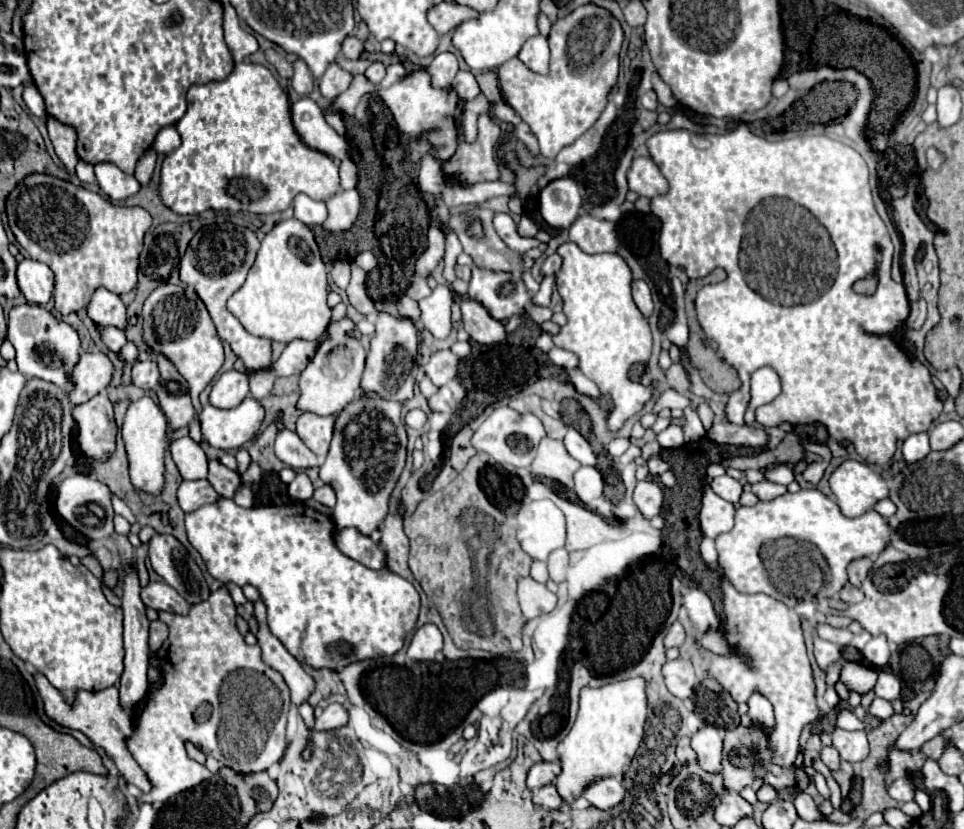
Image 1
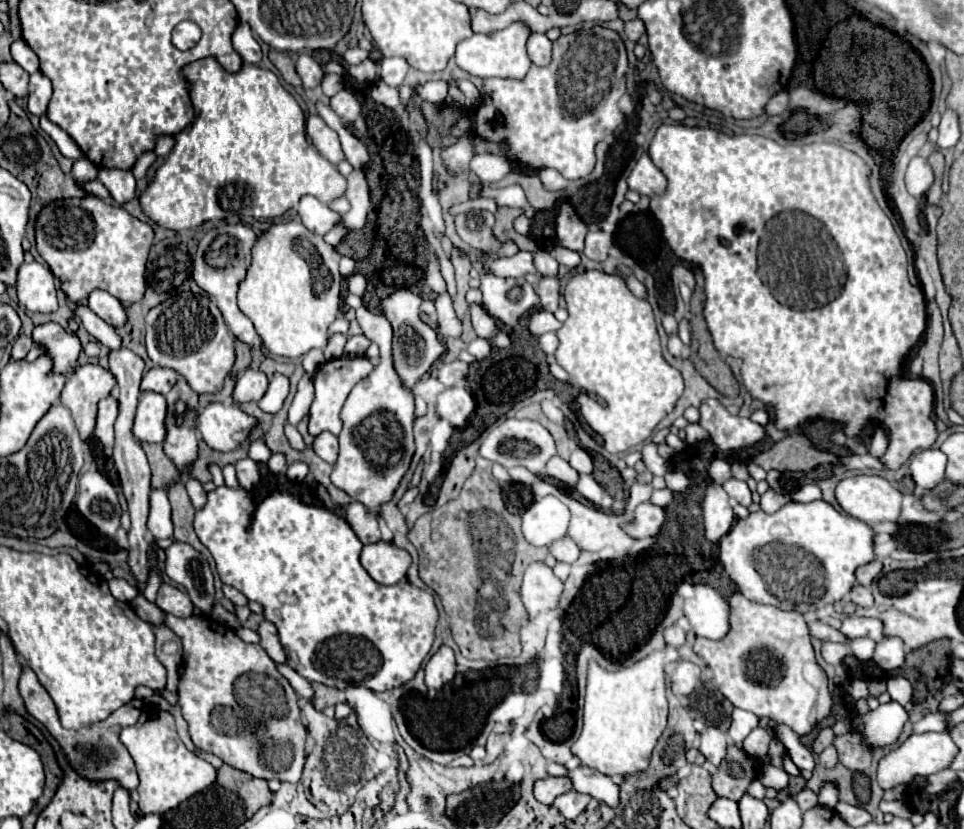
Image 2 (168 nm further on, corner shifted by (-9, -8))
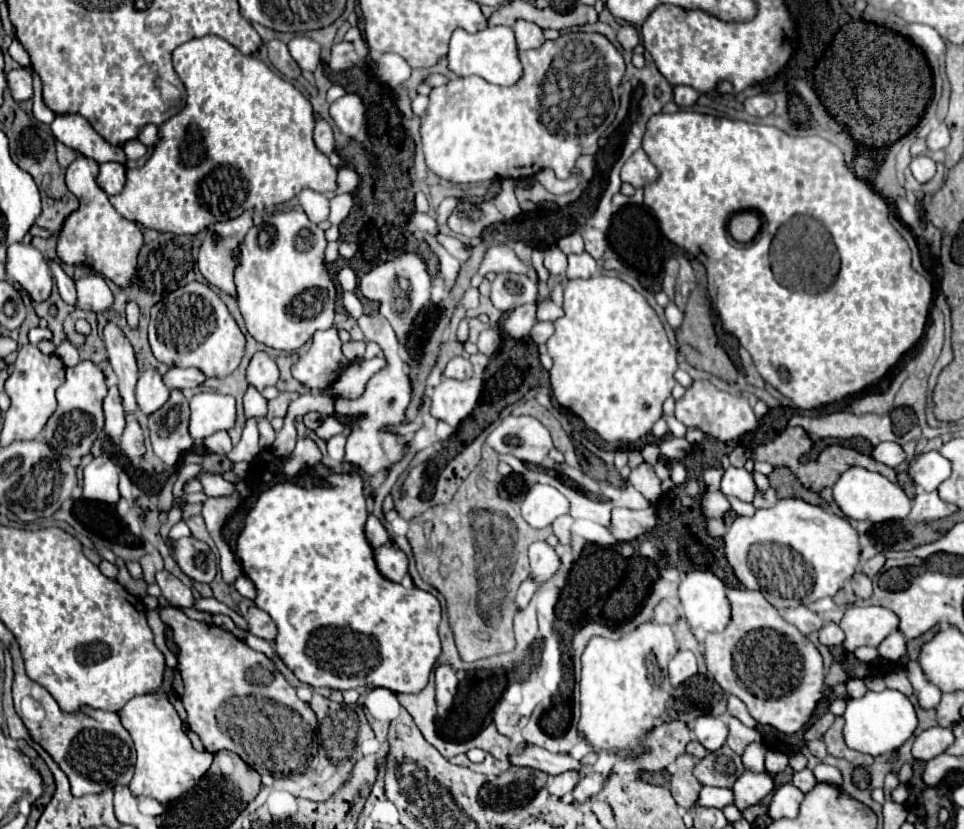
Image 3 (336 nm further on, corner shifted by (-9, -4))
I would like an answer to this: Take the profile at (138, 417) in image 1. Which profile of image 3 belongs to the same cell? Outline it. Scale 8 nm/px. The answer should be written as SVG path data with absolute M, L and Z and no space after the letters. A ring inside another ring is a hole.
M147 368L137 382L137 404L143 414L153 414L169 398L169 388L155 368Z

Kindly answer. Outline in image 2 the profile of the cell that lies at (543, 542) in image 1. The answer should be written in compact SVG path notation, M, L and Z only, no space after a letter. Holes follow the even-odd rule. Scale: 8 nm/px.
M547 496L535 502L523 514L523 536L531 546L551 546L567 534L569 508L555 496Z

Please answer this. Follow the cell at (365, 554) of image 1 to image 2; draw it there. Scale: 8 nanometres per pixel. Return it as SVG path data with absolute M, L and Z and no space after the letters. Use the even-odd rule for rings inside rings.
M379 540L363 546L361 564L375 582L397 584L405 578L407 568L411 566L411 556L401 548Z

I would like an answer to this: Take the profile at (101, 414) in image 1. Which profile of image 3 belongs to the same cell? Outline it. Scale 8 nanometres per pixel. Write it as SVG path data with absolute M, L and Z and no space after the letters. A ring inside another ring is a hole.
M117 386L109 388L109 394L103 402L103 408L105 408L105 432L111 438L121 436L125 430L125 410L121 406L121 394L119 394Z

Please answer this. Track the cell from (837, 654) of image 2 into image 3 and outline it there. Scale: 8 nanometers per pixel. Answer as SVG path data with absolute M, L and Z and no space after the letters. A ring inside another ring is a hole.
M827 622L821 630L819 630L819 642L823 646L839 646L843 642L843 630L839 628L839 624L835 622Z

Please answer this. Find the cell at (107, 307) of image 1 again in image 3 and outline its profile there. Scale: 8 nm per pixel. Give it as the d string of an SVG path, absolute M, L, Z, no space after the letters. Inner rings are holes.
M83 276L75 280L77 302L75 308L101 312L113 304L113 292L101 276Z

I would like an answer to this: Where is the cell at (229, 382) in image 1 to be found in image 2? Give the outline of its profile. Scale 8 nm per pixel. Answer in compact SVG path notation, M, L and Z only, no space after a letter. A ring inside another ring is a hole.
M247 368L241 378L237 380L235 384L235 390L233 390L233 402L237 404L243 404L243 402L259 402L267 390L267 376L259 370L251 370Z

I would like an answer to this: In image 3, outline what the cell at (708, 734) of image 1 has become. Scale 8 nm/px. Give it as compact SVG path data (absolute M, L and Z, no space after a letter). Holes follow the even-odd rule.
M699 716L695 720L695 738L709 750L715 752L725 744L727 738L727 724L723 718L717 716Z

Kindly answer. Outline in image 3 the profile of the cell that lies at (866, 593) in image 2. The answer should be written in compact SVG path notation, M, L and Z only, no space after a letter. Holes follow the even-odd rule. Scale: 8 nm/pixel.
M863 572L853 574L853 590L859 598L869 598L871 596L871 580Z

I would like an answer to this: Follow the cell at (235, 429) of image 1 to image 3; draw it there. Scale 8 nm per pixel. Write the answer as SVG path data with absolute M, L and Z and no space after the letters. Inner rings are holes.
M199 392L189 400L189 434L195 442L235 426L235 398L219 392Z

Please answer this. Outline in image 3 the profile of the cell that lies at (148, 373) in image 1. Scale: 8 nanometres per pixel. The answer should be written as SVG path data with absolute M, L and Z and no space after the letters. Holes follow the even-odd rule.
M171 368L163 376L163 380L165 380L165 384L169 388L183 390L183 388L197 388L197 386L201 386L207 380L207 376L201 374L201 370L197 370L197 368Z

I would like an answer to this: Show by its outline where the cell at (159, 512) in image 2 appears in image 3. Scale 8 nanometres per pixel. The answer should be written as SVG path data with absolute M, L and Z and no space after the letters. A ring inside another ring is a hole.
M217 432L213 434L211 438L203 440L201 442L209 452L215 452L215 454L221 454L221 456L227 456L231 452L231 438L227 432Z

